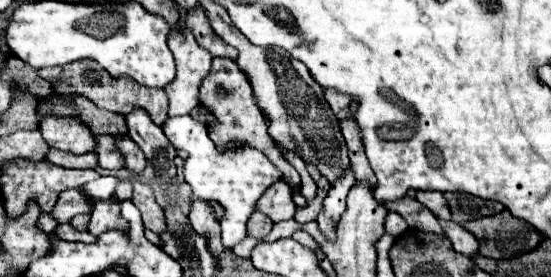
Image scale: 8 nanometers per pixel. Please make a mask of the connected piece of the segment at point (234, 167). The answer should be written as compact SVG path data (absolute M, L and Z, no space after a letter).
M190 115L168 116L162 124L166 137L176 150L186 150L188 158L184 164L184 178L192 188L192 198L189 205L196 199L216 200L224 206L224 216L220 221L221 239L225 247L232 247L246 235L248 216L254 212L254 202L258 196L274 182L280 180L278 170L270 160L264 158L262 152L254 148L228 150L226 154L216 152L214 142L210 140L206 127L194 120Z

